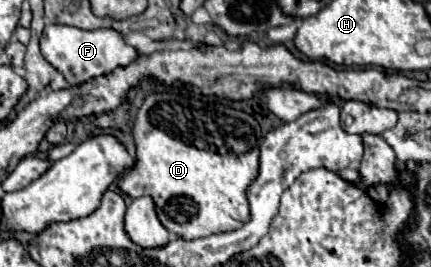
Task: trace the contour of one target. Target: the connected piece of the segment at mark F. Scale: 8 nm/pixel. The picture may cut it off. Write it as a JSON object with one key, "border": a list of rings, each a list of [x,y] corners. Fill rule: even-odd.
{"border":[[[46,25],[40,37],[40,49],[48,63],[52,63],[68,83],[84,83],[96,75],[110,73],[118,65],[126,65],[136,59],[134,47],[126,45],[124,37],[112,29],[98,31],[82,31],[78,27],[68,25]]]}

